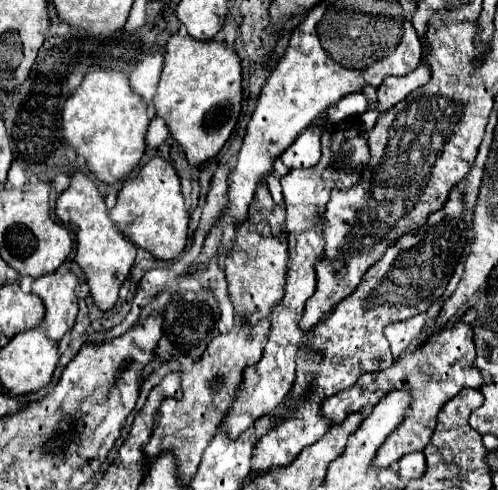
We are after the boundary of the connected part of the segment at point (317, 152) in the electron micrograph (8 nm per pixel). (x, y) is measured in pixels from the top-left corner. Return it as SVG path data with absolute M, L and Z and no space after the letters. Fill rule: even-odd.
M321 126L313 128L309 132L303 132L283 154L281 160L287 168L311 168L319 162L321 158L321 146L319 146L319 138L321 138Z

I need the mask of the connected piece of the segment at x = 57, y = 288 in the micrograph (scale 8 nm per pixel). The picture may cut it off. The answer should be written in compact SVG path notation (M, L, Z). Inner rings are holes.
M53 272L41 276L33 282L33 294L39 296L45 304L43 330L47 338L59 342L67 330L73 328L77 316L77 276L67 272Z

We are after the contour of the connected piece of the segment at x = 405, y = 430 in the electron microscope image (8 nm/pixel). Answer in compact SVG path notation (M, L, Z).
M457 320L455 328L437 330L423 346L397 358L391 368L377 374L365 374L353 388L321 400L319 414L329 418L331 424L341 424L349 414L353 412L363 414L367 408L373 408L387 392L407 390L411 394L411 402L405 412L405 418L387 436L387 440L381 444L381 448L373 458L375 468L387 468L393 462L397 462L401 456L409 452L421 452L429 444L435 430L437 414L451 398L455 398L463 388L477 388L477 390L481 388L481 374L471 366L473 354L475 354L475 344L471 330L467 324Z

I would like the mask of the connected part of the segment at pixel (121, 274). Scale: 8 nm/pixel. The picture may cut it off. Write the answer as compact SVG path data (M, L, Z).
M75 172L71 176L71 186L57 198L55 214L59 222L75 234L75 262L87 278L93 302L101 310L111 310L117 304L121 284L129 278L137 248L129 244L129 240L125 240L121 232L117 232L117 226L111 222L105 200L99 196L97 186L81 172Z

